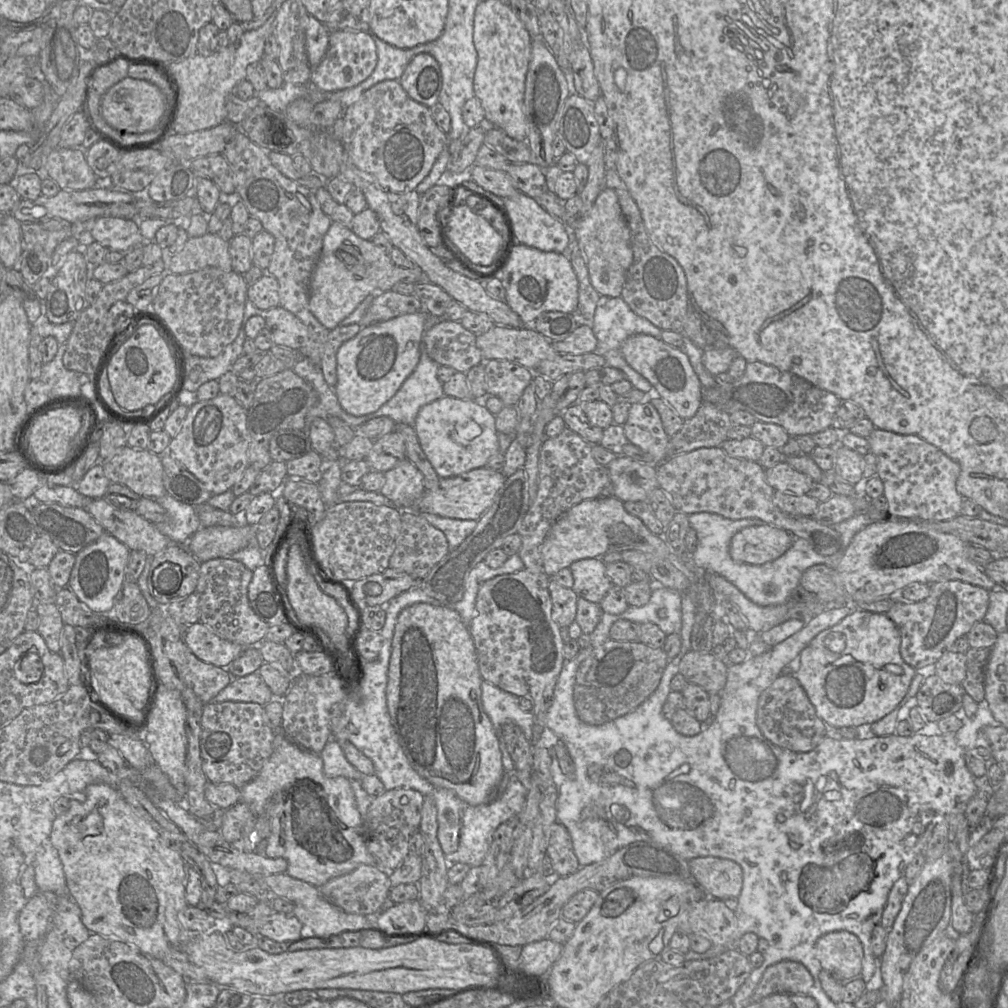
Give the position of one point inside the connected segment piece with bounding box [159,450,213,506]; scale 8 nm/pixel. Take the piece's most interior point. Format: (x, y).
(179, 483)

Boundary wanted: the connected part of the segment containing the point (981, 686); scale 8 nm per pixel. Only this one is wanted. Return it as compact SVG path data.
M970 648L965 653L966 677L961 685L977 703L985 699L986 667L990 654L990 648Z

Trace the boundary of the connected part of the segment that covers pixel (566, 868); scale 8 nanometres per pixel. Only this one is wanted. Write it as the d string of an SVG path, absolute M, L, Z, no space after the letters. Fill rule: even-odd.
M558 821L549 829L547 855L551 859L554 872L560 877L573 874L580 868L574 853L571 835Z

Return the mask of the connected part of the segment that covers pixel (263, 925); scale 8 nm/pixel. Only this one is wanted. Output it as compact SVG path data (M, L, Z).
M273 912L259 919L259 937L266 937L276 942L292 943L300 940L303 924L294 914Z

